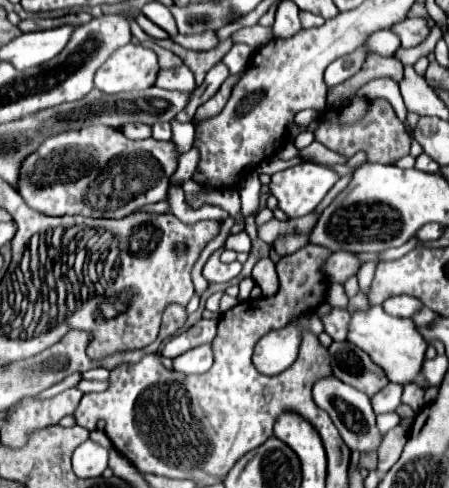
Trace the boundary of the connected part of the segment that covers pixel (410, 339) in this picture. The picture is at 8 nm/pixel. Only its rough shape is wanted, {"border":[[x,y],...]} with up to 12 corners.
{"border":[[369,304],[351,312],[347,340],[391,382],[421,376],[427,342],[411,318]]}

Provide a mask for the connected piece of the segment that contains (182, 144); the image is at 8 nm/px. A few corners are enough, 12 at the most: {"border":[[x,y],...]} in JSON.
{"border":[[171,122],[171,142],[179,156],[189,152],[195,142],[191,122]]}

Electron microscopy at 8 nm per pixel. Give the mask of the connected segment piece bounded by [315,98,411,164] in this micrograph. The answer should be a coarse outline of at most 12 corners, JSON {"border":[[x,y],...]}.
{"border":[[371,100],[365,118],[339,126],[325,114],[315,140],[349,158],[393,164],[411,136],[391,104]]}

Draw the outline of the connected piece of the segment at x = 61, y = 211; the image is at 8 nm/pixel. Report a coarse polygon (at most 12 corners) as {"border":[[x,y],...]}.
{"border":[[91,124],[47,136],[17,192],[47,216],[167,198],[175,146]]}

